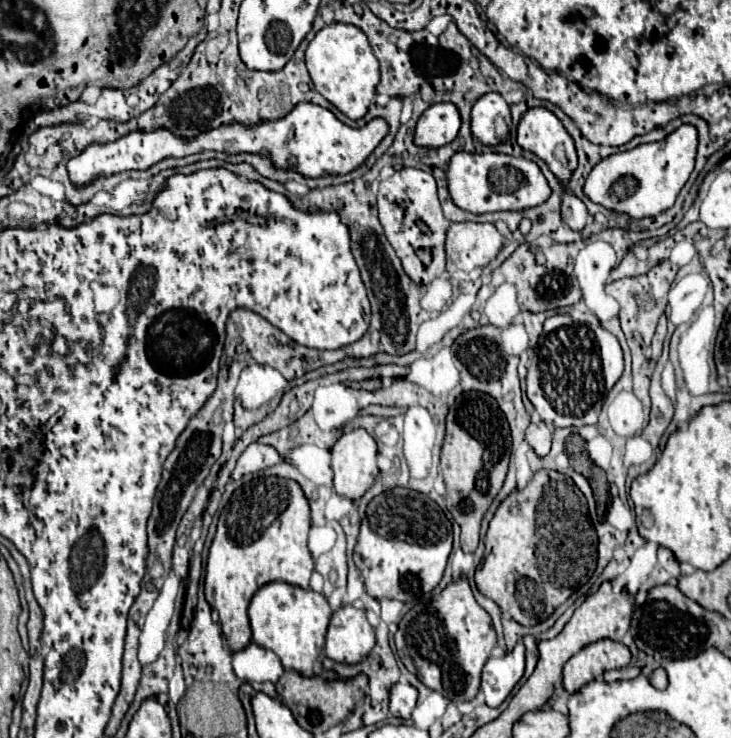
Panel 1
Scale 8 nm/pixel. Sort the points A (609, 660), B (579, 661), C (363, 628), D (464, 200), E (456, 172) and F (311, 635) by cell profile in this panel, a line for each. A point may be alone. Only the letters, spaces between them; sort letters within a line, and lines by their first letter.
A B
C
D E
F

